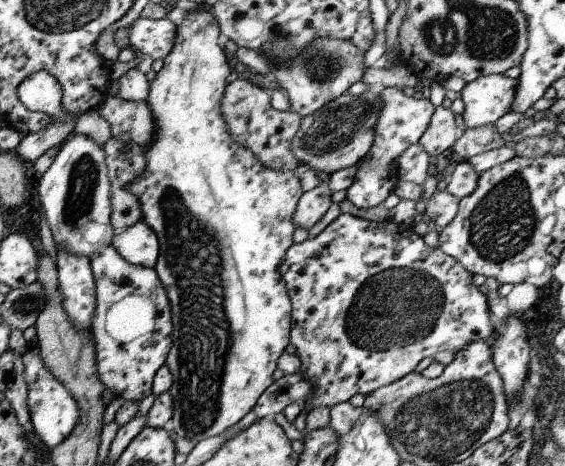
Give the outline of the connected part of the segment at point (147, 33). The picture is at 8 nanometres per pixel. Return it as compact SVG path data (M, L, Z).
M137 18L129 32L129 47L138 55L163 59L173 48L176 25L165 18Z

